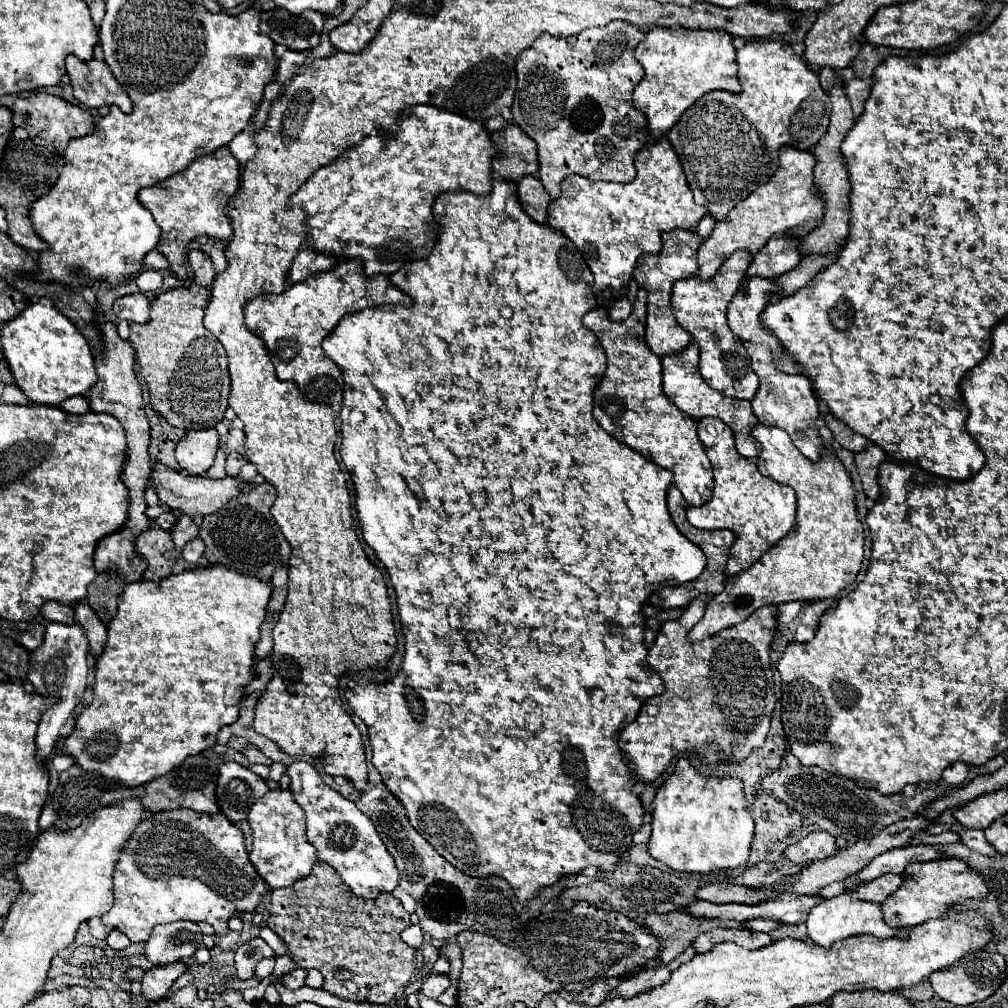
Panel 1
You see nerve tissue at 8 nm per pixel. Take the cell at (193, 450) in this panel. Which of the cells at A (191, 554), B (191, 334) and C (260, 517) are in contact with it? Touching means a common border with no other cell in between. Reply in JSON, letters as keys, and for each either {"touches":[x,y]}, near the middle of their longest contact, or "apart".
{"A":"apart","B":{"touches":[202,429]},"C":"apart"}

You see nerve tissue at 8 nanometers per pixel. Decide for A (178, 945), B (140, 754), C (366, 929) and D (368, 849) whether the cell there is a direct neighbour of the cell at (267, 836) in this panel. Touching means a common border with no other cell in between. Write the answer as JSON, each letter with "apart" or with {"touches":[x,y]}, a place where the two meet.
{"A":"apart","B":"apart","C":{"touches":[298,880]},"D":{"touches":[305,823]}}

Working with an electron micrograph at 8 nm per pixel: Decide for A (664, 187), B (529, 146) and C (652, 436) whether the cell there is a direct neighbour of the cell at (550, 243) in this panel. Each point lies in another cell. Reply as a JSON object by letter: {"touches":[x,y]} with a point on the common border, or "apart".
{"A":{"touches":[579,252]},"B":{"touches":[506,179]},"C":{"touches":[593,403]}}

